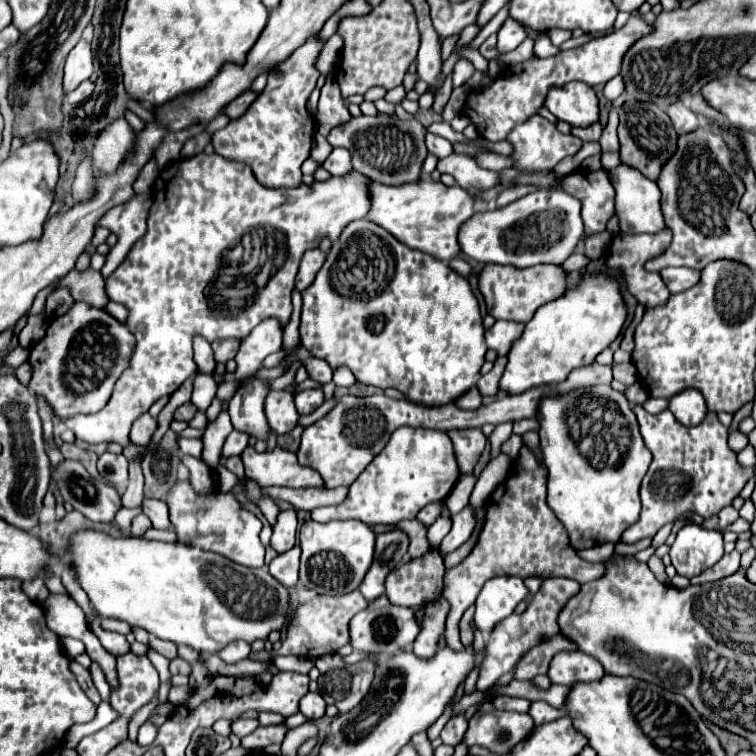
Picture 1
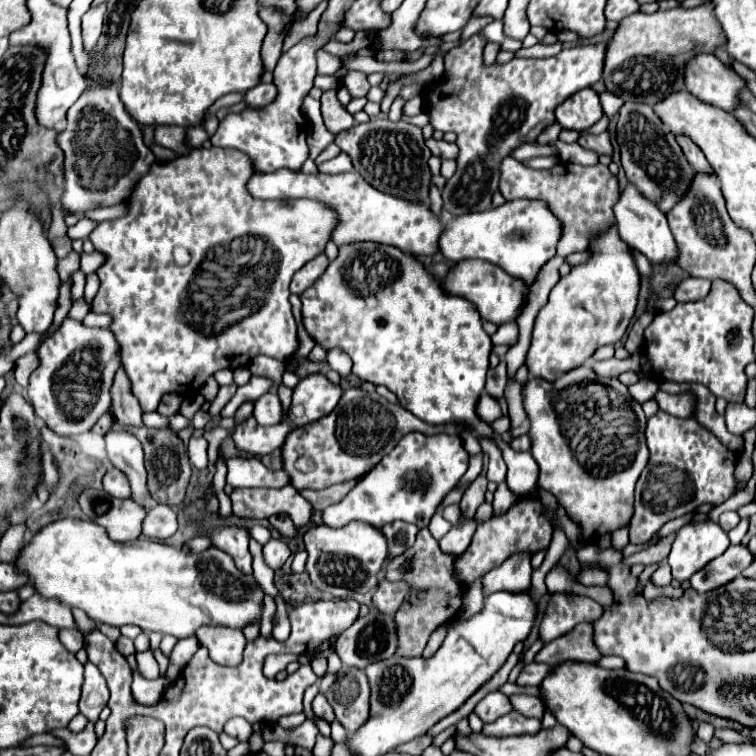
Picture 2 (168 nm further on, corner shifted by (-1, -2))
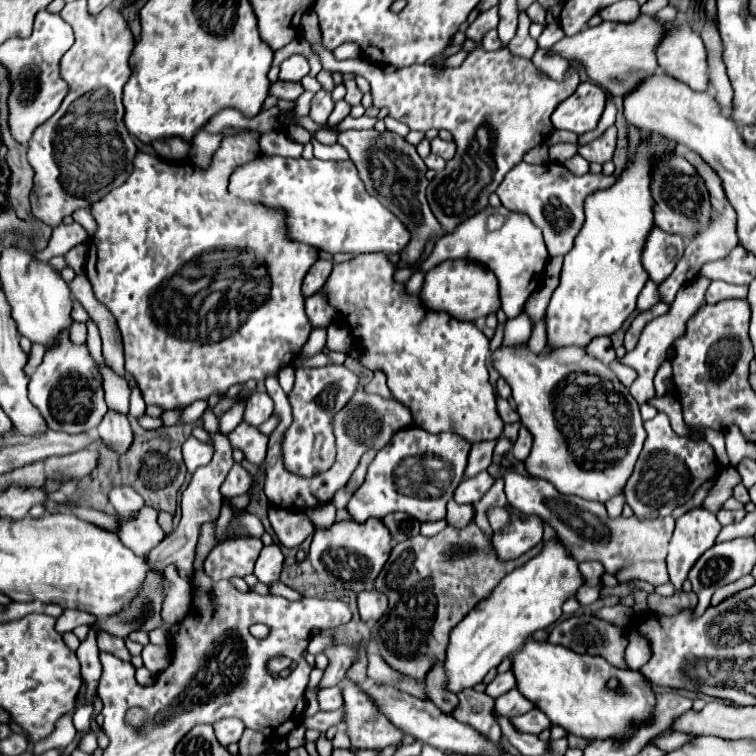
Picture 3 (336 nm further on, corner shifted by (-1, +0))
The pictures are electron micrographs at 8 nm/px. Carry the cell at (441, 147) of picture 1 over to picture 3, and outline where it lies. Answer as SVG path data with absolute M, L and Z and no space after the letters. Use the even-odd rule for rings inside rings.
M434 138L430 140L430 146L432 146L432 152L436 156L442 156L444 160L450 160L454 154L456 154L456 144L454 142L446 142L442 138Z

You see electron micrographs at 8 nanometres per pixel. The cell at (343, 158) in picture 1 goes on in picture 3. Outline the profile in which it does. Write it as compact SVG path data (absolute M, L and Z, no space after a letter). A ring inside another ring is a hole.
M312 140L312 146L314 146L314 156L320 158L320 160L348 160L348 152L340 144L322 146L316 140Z

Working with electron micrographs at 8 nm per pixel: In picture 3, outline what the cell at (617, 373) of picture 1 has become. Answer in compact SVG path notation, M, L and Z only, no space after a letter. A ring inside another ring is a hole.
M612 362L610 364L610 368L616 372L616 376L618 376L618 380L624 384L624 386L630 386L632 382L634 382L634 378L636 378L636 372L632 370L632 368L628 368L628 366L624 366L624 364L618 364L618 362Z

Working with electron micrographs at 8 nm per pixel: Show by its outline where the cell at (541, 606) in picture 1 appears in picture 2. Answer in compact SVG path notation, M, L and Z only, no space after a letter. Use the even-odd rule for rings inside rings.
M564 592L552 594L540 622L540 638L550 642L572 630L578 622L594 622L600 614L602 606L588 596L568 596Z

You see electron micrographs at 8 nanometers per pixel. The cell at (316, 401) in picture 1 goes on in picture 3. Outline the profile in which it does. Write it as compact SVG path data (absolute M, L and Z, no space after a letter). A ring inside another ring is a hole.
M322 366L322 368L300 368L296 370L296 382L288 394L292 406L292 426L284 436L284 464L288 470L300 476L316 476L326 472L334 464L336 448L330 430L332 416L352 398L358 388L358 378L344 366Z

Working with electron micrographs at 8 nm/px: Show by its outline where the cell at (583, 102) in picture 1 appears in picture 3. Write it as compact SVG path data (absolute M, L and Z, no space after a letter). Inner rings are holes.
M582 82L572 96L568 96L552 114L552 124L558 130L570 130L576 134L584 134L596 128L600 120L600 112L604 112L606 92L592 84Z

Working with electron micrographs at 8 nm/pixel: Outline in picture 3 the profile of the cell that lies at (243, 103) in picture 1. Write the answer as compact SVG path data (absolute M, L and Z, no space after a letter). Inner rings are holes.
M276 80L270 86L270 96L276 96L278 100L296 100L304 92L300 82L284 82Z

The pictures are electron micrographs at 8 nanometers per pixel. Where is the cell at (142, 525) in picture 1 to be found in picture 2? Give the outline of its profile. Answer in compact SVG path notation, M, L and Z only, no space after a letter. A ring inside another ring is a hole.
M158 504L146 514L146 520L144 520L146 538L164 540L164 538L170 538L176 532L176 528L178 528L176 512L166 504Z

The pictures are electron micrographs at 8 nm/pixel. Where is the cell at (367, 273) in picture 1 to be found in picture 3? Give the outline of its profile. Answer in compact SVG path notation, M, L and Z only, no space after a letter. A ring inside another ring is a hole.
M382 252L358 254L348 262L334 264L332 274L320 290L328 296L328 304L348 324L352 336L362 346L358 356L360 364L372 372L384 372L392 396L412 410L412 418L418 428L432 434L454 432L464 436L468 442L498 440L502 436L504 422L496 412L494 388L488 380L486 360L490 354L490 340L474 322L456 320L446 312L426 310L420 296L408 294L406 286L394 280L394 272L396 264Z

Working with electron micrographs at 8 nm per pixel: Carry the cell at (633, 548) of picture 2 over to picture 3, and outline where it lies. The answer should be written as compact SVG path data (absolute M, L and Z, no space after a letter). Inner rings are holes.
M518 472L504 474L504 492L514 508L522 510L524 514L540 516L556 532L568 556L572 556L578 562L600 560L606 572L614 574L616 568L634 560L666 560L668 544L674 532L672 516L656 520L638 520L636 516L632 518L620 516L616 520L610 520L604 504L580 500L576 496L564 496L546 480L522 476ZM604 526L606 526L606 536L604 536Z

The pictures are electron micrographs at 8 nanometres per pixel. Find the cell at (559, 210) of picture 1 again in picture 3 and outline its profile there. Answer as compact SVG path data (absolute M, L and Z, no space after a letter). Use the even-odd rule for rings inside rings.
M488 206L476 216L470 216L468 220L460 222L454 228L454 232L444 232L436 240L432 254L424 260L420 270L428 272L436 268L436 264L450 260L450 258L468 258L496 272L496 278L500 280L502 310L508 318L516 318L524 312L524 304L530 298L530 294L542 286L544 268L550 256L542 240L540 228L532 224L528 214L522 214L522 212L510 214L506 210Z

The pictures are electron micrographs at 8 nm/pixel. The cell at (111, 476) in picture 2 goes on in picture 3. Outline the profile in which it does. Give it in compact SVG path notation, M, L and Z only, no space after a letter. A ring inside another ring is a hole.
M118 484L110 490L110 502L116 508L116 512L124 518L130 518L136 510L144 506L142 496L132 486L124 486L124 484Z

